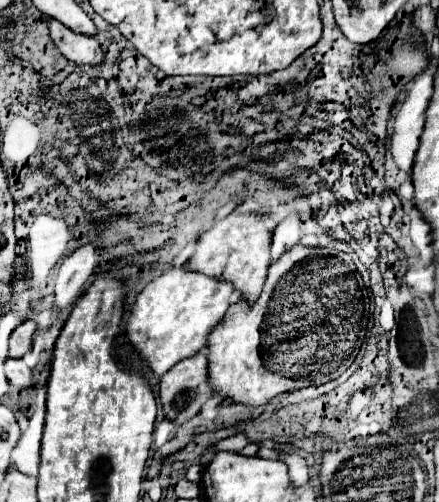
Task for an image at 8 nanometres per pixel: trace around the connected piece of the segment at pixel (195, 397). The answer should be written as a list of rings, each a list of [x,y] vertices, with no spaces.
[[[196,354],[178,362],[160,378],[160,400],[166,420],[176,424],[188,422],[212,396],[206,364],[206,356]]]

